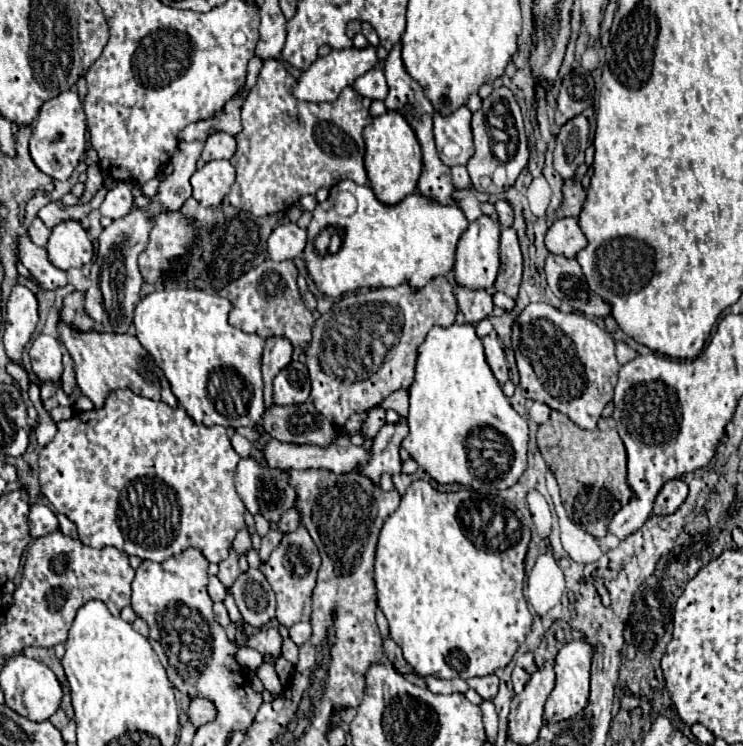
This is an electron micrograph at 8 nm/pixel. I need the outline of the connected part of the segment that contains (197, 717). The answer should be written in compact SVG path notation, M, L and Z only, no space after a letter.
M195 698L189 706L189 718L191 722L195 724L195 728L207 724L207 722L213 722L215 716L217 716L217 710L215 710L215 704L207 698Z

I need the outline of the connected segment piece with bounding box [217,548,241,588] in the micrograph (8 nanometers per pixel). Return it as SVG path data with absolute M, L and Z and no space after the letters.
M231 548L227 560L225 560L225 562L219 562L219 574L217 574L217 578L225 584L225 588L231 588L233 582L235 582L235 578L237 578L239 574L241 574L241 572L239 572L239 566L237 566L237 554L235 554L235 550Z

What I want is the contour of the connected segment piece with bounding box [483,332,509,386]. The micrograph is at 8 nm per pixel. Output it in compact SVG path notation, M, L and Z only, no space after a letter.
M491 332L489 336L483 338L483 346L485 346L485 358L487 364L491 368L491 372L495 374L497 382L503 386L509 380L509 370L507 370L507 362L505 362L505 354L503 354L503 344L497 338L495 332Z

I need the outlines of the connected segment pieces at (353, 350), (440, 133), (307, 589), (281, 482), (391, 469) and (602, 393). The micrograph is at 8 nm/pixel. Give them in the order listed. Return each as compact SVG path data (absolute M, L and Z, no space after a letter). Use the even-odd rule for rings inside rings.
M435 276L419 290L403 282L395 288L343 296L317 320L313 342L305 352L313 386L309 400L331 422L347 422L353 412L371 410L395 390L409 388L415 376L417 350L427 332L433 326L451 326L457 310L453 284L447 276Z
M461 106L457 112L449 116L435 114L435 144L441 154L443 164L455 166L455 164L467 164L473 156L473 136L471 136L471 110L467 106ZM447 142L453 142L459 146L459 154L455 158L449 158L443 154L443 146Z
M299 526L295 532L285 534L281 544L271 552L267 564L261 564L261 570L277 596L277 620L283 626L291 628L297 622L309 622L311 592L315 588L319 566L321 566L321 558L319 558L317 546L311 540L305 526Z
M241 458L237 470L235 470L235 486L237 492L245 504L245 508L255 516L261 514L265 516L265 520L273 526L279 522L281 514L289 508L293 508L297 504L297 492L295 488L289 484L289 474L285 470L277 470L277 468L269 468L269 466L261 466L255 458Z
M401 418L399 424L385 424L373 438L373 446L369 450L371 460L365 466L357 466L355 472L363 472L373 484L379 484L381 474L397 474L401 470L399 446L407 434L409 426L405 418Z
M529 304L517 314L511 326L511 342L521 376L523 396L529 400L543 402L549 408L567 414L583 430L593 430L597 426L597 420L601 418L605 404L613 398L613 388L621 368L621 364L615 358L613 338L585 316L573 312L563 314L549 304Z

